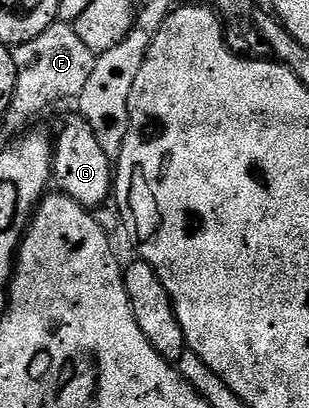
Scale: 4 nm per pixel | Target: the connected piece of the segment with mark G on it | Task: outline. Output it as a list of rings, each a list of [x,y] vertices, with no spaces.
[[[77,112],[63,122],[59,135],[53,138],[53,157],[51,160],[51,176],[58,193],[72,198],[77,204],[88,208],[96,208],[113,194],[113,159],[105,156],[101,144],[97,144],[97,136],[93,128]]]

